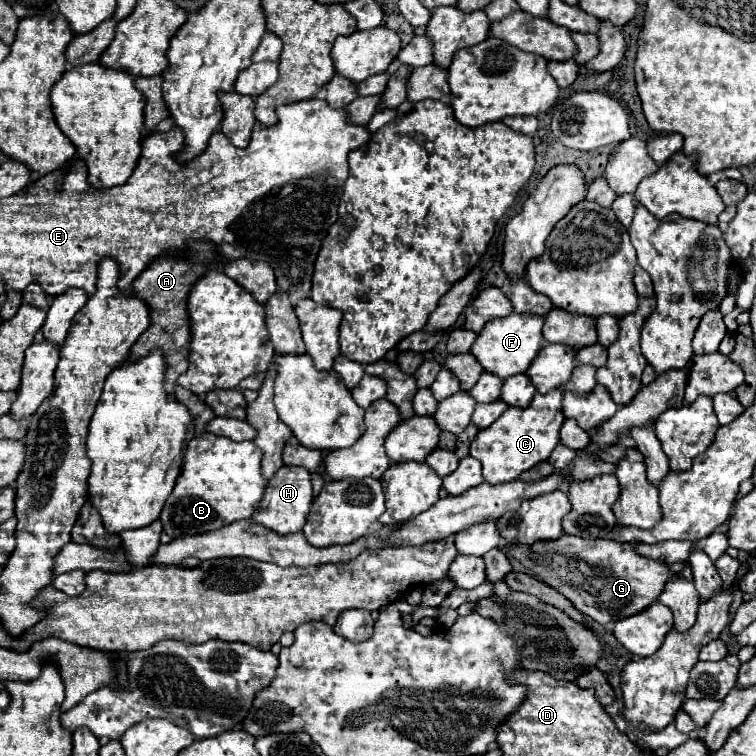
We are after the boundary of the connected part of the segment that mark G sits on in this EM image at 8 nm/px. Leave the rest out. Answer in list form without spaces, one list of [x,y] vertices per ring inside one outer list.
[[[564,534],[558,540],[536,542],[532,546],[508,544],[502,552],[512,554],[542,582],[564,594],[582,614],[590,616],[598,624],[616,622],[642,612],[658,600],[668,578],[678,576],[668,568],[668,564],[652,558],[648,560],[636,554],[632,544],[620,544],[614,540],[584,540]]]

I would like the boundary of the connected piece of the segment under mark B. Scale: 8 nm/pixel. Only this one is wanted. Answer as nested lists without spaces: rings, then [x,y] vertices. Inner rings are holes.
[[[220,416],[212,418],[206,424],[206,430],[208,432],[194,436],[186,444],[180,478],[162,508],[162,526],[170,538],[180,538],[182,534],[204,534],[236,520],[250,518],[264,496],[266,480],[260,472],[262,454],[254,442],[242,442],[252,440],[256,430],[244,420]]]

